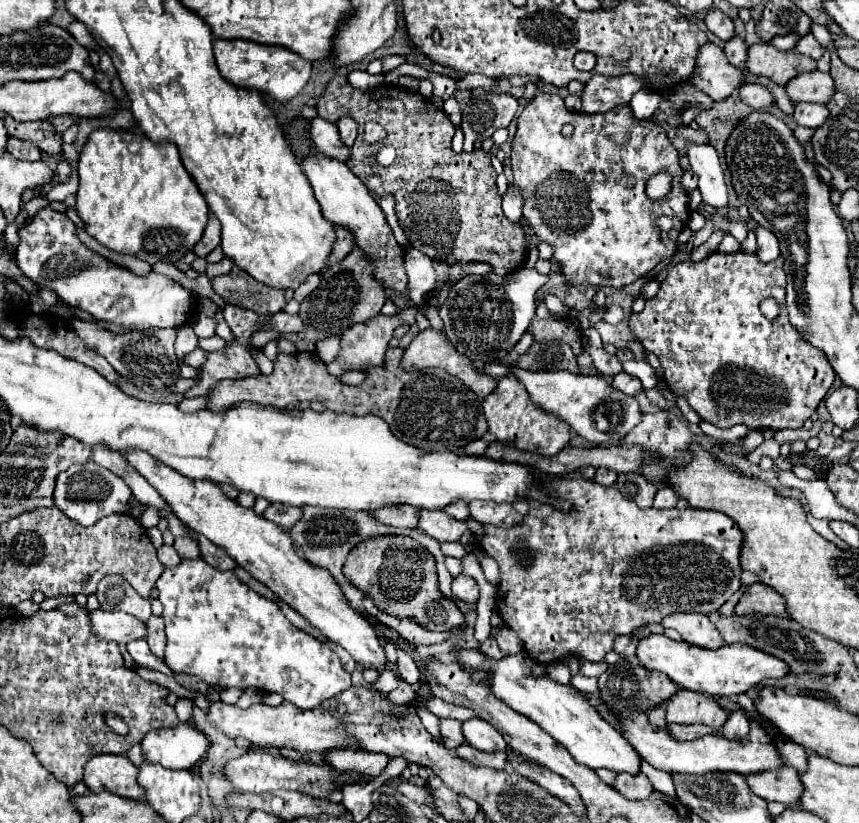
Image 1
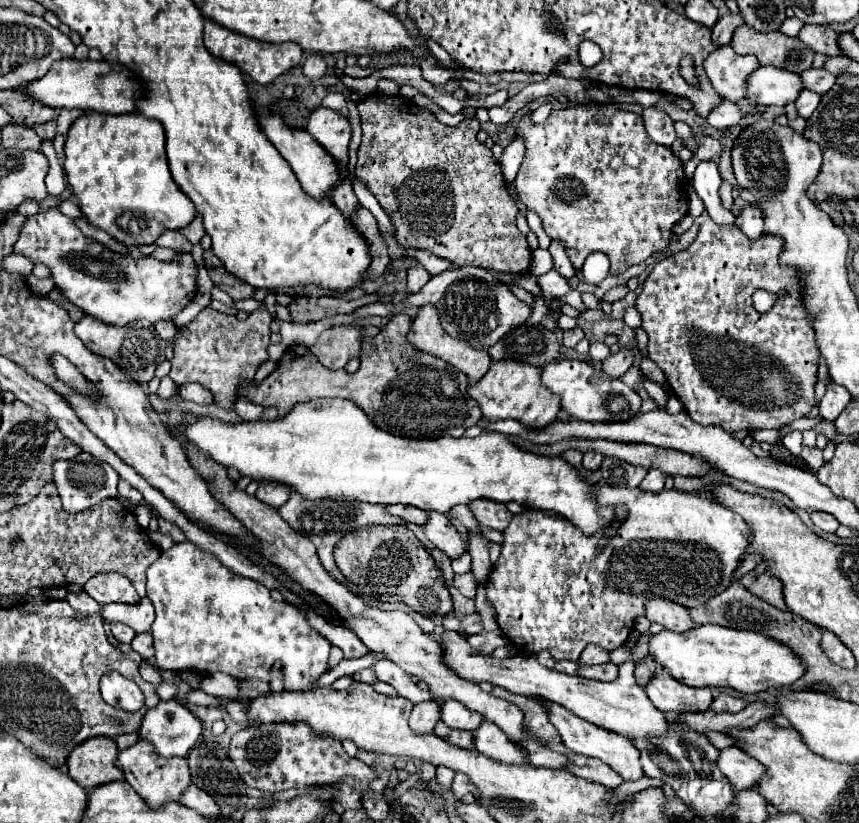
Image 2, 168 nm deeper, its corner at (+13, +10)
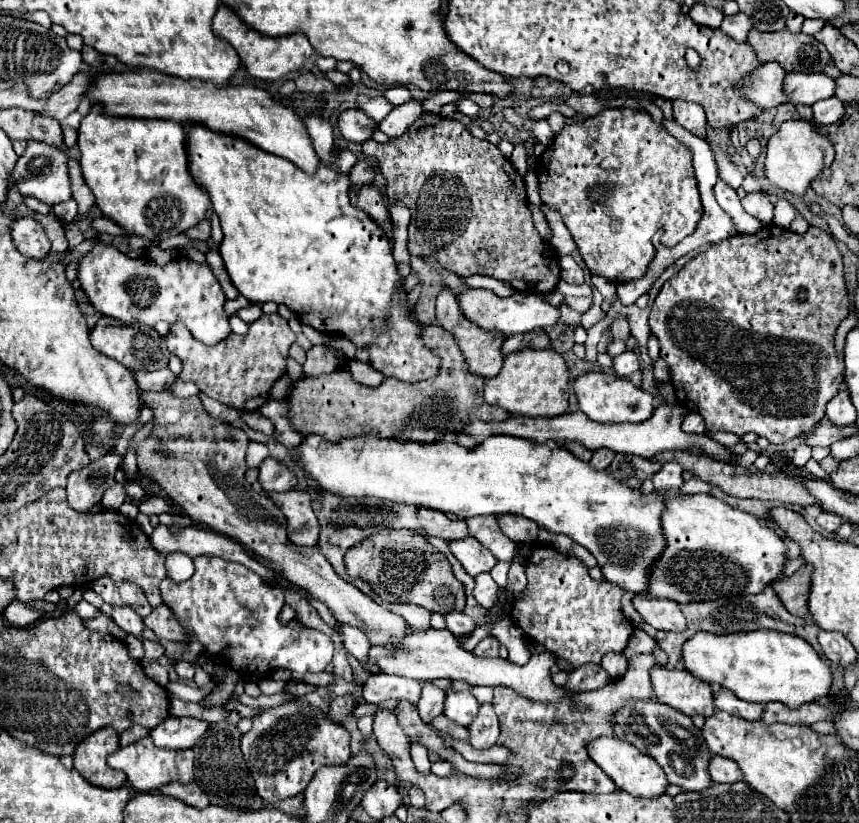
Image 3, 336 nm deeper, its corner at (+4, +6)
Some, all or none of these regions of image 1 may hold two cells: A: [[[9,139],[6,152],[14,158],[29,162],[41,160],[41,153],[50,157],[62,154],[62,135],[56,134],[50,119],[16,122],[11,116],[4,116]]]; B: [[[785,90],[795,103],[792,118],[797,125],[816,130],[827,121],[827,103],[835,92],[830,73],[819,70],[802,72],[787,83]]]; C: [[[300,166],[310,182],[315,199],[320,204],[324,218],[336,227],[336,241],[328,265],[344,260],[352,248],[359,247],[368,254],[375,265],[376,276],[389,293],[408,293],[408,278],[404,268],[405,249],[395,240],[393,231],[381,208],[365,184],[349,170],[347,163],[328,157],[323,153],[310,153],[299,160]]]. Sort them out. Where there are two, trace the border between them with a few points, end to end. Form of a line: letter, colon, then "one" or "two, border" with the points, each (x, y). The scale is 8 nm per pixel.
A: two, border (9, 137), (13, 136), (30, 141), (42, 151)
B: two, border (795, 103), (821, 102), (826, 104)
C: two, border (336, 227), (341, 226), (349, 230), (354, 236), (355, 246)

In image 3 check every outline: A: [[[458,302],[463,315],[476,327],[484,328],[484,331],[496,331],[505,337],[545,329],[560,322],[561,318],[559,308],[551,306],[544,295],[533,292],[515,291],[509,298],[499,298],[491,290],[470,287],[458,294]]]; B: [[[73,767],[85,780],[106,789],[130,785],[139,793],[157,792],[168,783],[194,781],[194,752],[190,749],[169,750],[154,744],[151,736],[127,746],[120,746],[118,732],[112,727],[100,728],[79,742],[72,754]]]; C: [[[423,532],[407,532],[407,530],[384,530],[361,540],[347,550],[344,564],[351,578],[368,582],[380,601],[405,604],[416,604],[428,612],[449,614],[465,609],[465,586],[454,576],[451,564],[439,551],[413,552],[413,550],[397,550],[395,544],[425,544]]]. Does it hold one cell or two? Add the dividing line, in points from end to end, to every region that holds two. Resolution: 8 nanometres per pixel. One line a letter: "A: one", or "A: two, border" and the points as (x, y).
A: one
B: two, border (120, 747), (117, 747), (105, 759), (111, 767), (123, 773), (127, 783)
C: one

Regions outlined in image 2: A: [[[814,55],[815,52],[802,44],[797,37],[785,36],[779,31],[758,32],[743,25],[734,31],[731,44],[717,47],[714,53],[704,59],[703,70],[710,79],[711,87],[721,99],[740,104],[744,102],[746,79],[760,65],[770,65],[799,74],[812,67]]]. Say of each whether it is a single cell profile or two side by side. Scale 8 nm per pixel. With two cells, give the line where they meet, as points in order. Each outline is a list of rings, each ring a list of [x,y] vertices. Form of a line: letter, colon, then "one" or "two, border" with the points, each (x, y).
A: two, border (729, 44), (737, 53), (751, 53), (760, 64)

